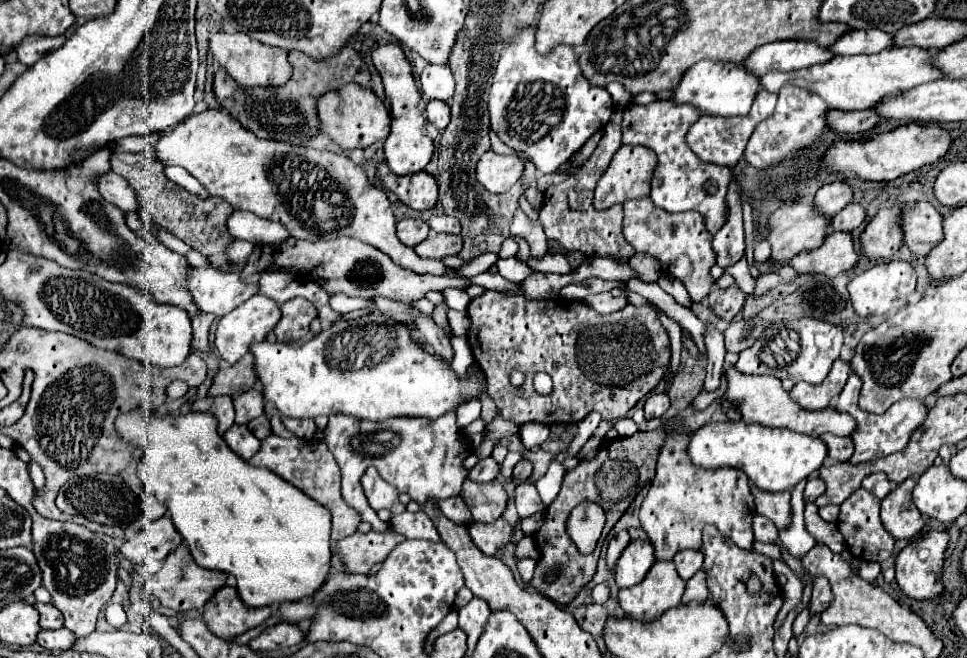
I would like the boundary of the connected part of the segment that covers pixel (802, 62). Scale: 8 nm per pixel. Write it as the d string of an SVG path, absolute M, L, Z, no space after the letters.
M778 41L754 49L744 59L744 69L756 77L772 71L798 71L816 63L826 63L832 53L812 41Z

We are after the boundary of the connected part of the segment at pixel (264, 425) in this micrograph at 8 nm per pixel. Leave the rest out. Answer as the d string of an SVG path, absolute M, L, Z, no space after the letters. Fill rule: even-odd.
M264 415L252 419L252 421L248 423L248 429L250 429L260 441L272 433L272 429L270 429L270 421L268 421L268 417L264 417Z

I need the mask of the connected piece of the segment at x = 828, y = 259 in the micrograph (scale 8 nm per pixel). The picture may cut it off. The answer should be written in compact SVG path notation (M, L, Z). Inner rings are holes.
M830 233L824 239L824 245L814 251L798 253L798 257L792 257L788 263L798 273L820 273L836 277L838 273L852 269L856 265L856 259L858 255L854 251L850 233Z

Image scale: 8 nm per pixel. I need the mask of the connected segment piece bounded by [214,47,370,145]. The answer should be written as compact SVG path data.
M344 47L340 49L340 53L326 57L324 61L312 61L312 57L300 51L288 51L288 61L292 65L292 79L282 87L258 87L250 91L236 85L236 81L230 75L226 75L226 71L216 71L214 93L220 105L258 137L302 145L302 139L318 135L318 117L316 117L318 95L322 95L328 89L338 89L340 85L350 81L368 87L370 71L364 59L352 47Z

